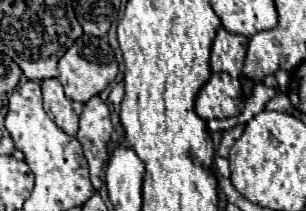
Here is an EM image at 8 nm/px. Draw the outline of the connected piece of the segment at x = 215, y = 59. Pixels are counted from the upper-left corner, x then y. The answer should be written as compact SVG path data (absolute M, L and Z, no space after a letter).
M224 28L216 32L210 68L212 72L228 72L232 78L240 78L244 56L248 50L248 38L242 34L230 34Z

